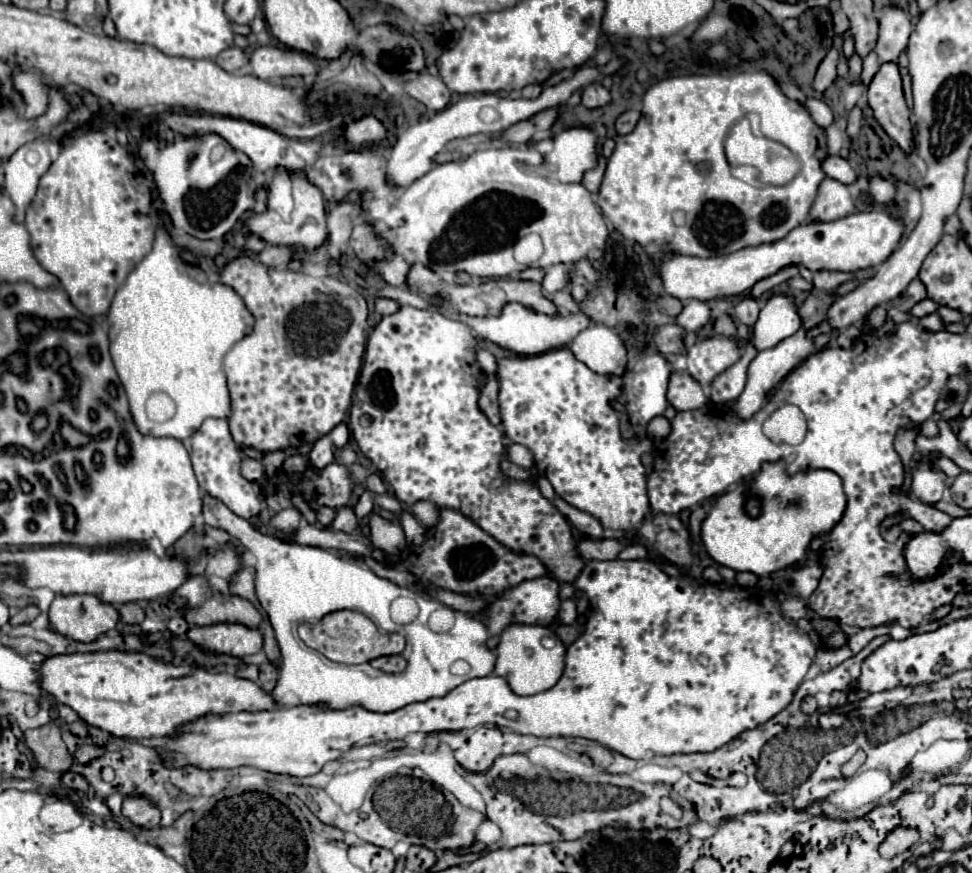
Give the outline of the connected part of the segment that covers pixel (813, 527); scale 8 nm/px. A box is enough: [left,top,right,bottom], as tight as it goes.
[702,461,846,575]

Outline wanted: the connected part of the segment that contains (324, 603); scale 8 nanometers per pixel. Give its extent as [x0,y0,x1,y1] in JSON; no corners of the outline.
[204,497,496,711]

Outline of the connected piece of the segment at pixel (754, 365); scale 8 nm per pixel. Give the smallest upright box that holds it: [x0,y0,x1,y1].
[732,329,814,419]

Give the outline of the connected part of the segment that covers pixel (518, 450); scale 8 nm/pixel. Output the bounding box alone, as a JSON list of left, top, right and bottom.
[508,443,534,469]

